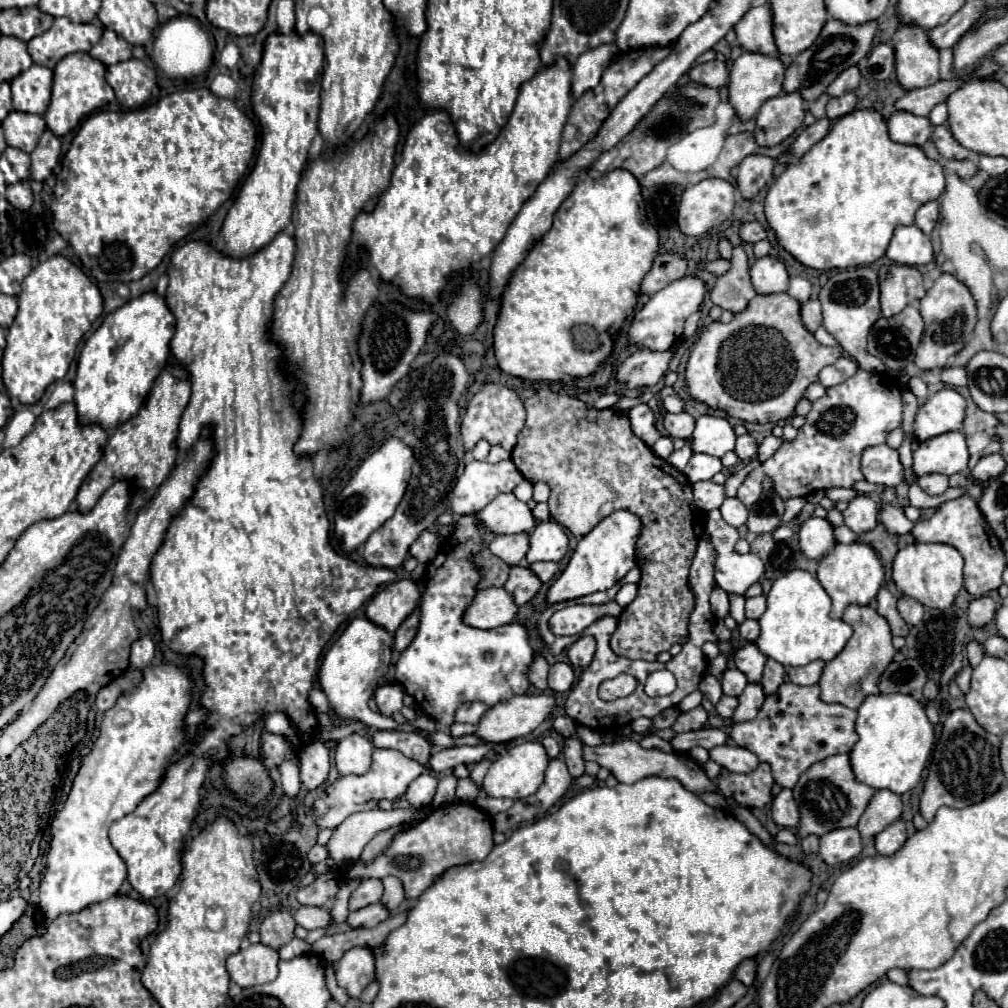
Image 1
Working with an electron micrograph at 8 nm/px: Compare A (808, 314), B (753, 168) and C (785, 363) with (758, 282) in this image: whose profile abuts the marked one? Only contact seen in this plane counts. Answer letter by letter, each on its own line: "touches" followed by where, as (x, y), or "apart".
A: apart
B: apart
C: touches (771, 293)

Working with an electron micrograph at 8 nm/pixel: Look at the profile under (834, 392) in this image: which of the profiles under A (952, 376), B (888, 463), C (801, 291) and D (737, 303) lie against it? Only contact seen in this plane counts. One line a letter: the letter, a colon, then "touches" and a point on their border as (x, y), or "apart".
A: apart
B: touches (861, 455)
C: apart
D: apart

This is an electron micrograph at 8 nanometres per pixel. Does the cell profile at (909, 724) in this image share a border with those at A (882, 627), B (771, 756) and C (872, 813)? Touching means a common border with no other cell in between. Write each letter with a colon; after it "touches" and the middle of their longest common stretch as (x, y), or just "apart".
A: touches (866, 697)
B: touches (855, 732)
C: touches (889, 790)

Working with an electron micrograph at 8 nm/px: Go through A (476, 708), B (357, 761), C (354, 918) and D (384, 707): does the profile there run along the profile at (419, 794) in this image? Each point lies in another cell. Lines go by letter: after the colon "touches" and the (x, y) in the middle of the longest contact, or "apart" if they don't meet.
A: apart
B: apart
C: apart
D: apart

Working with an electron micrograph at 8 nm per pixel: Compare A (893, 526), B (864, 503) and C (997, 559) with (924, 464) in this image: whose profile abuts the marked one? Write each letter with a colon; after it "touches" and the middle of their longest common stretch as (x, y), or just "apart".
A: apart
B: apart
C: touches (957, 473)

